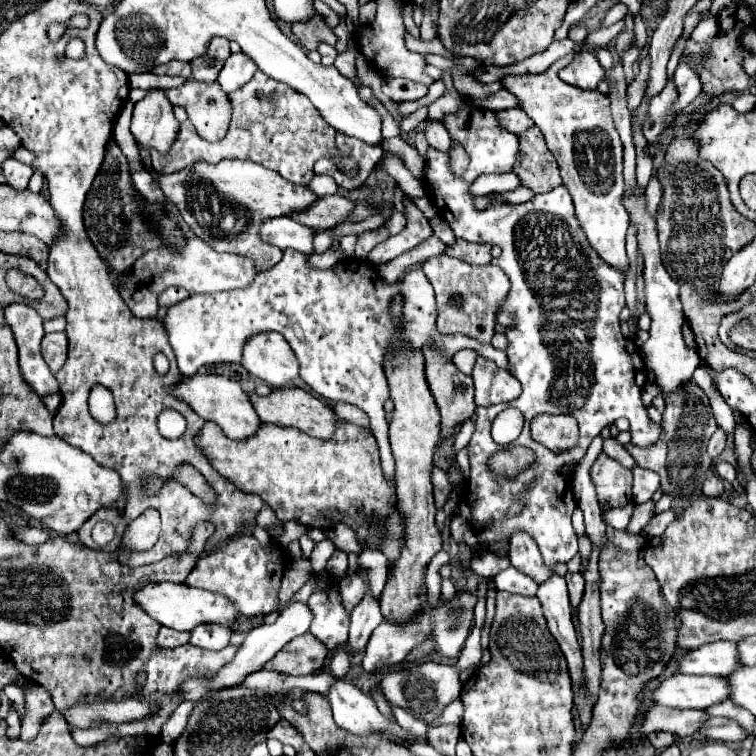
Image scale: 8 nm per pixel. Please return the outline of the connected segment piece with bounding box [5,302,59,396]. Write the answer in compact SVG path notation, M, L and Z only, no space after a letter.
M7 304L5 320L15 336L19 348L19 364L25 380L35 388L39 396L57 394L57 380L49 372L45 360L39 352L39 342L43 338L43 320L41 316L27 304Z

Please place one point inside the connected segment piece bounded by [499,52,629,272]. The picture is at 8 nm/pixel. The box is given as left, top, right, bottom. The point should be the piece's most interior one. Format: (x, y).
(576, 124)

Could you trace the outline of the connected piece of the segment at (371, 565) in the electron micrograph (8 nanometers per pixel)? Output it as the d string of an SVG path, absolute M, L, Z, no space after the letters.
M364 550L357 560L357 568L360 567L367 571L373 598L381 598L381 592L387 580L389 560L379 550Z

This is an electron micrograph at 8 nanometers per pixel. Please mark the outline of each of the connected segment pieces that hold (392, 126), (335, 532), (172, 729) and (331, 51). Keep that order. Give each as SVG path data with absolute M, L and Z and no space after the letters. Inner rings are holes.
M374 97L370 100L370 105L375 108L382 117L382 136L389 139L400 134L399 126L384 105Z
M337 524L333 526L329 532L327 532L327 538L335 544L337 550L343 550L343 552L361 552L361 544L355 542L353 538L353 530L349 530L349 526L345 524Z
M183 702L183 704L179 704L179 706L173 710L171 718L169 718L169 720L163 724L163 728L161 728L161 740L165 740L167 744L173 744L173 742L175 742L179 730L181 730L181 728L185 726L185 722L187 722L187 714L189 714L189 710L193 708L193 704L197 704L197 702Z
M321 42L321 44L317 46L317 50L319 50L319 54L321 54L321 58L323 58L323 64L325 64L325 66L329 66L329 64L333 64L333 62L335 62L337 56L335 46L329 46L329 44Z

